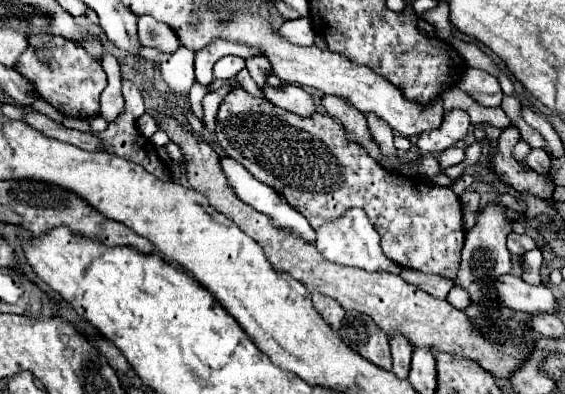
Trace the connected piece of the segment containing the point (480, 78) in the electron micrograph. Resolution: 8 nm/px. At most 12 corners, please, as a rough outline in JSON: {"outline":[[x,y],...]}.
{"outline":[[467,68],[457,86],[483,106],[499,106],[497,78]]}

